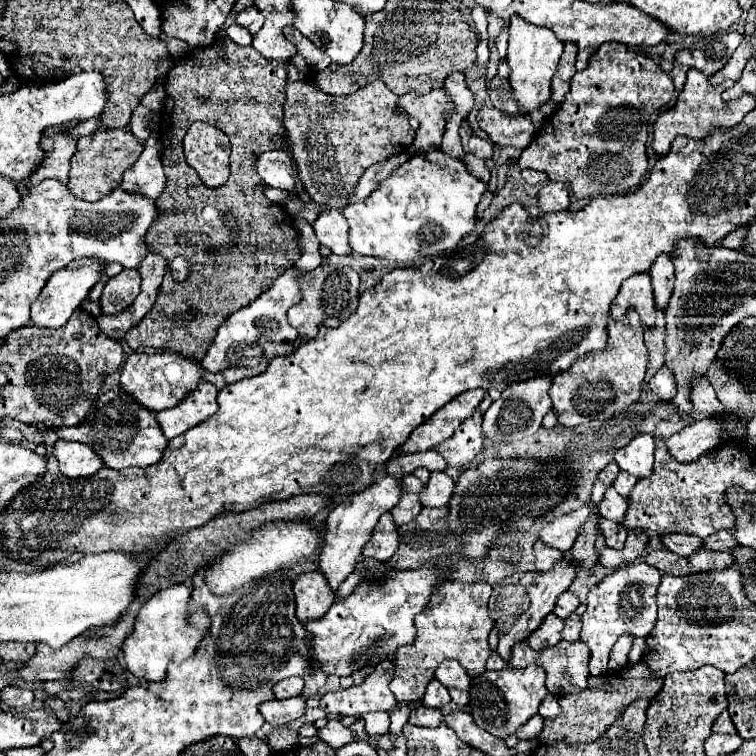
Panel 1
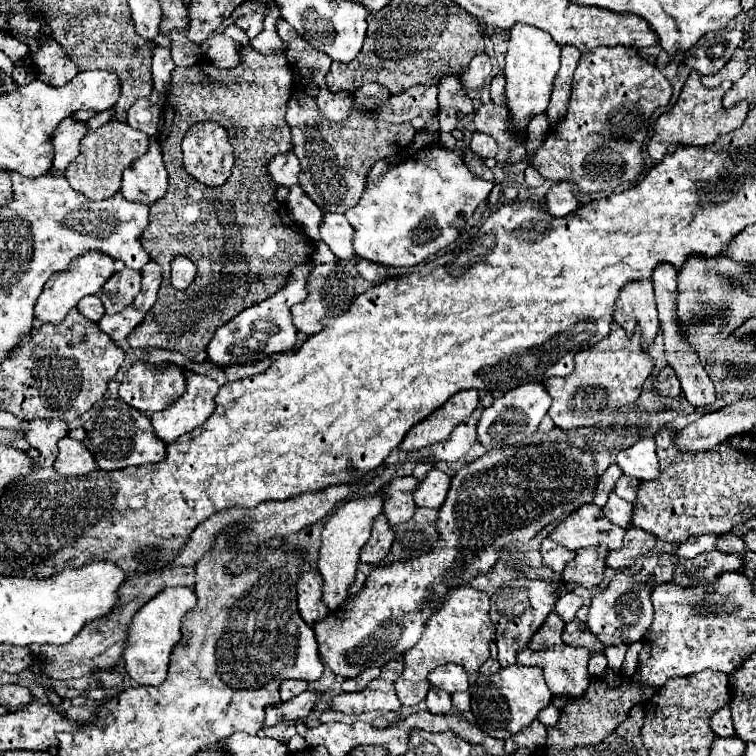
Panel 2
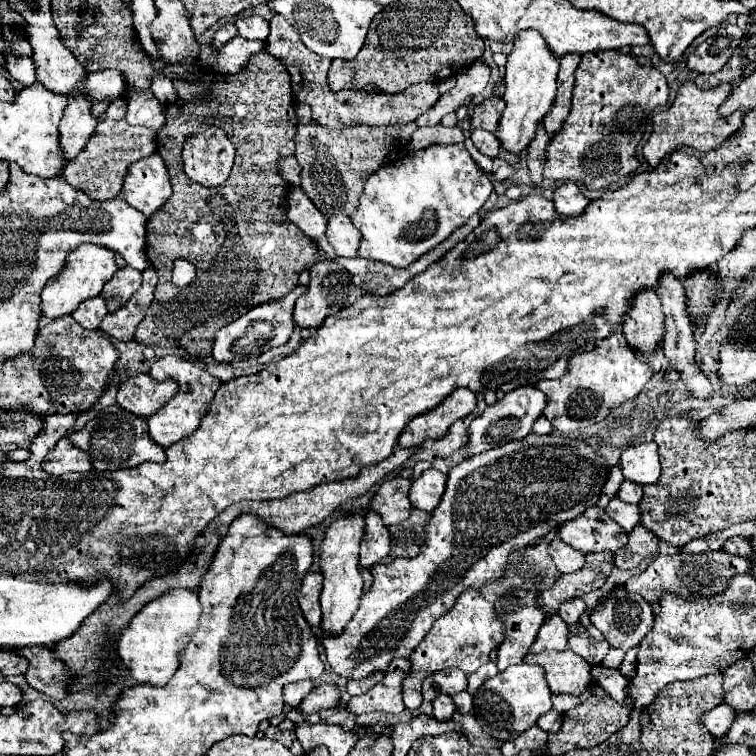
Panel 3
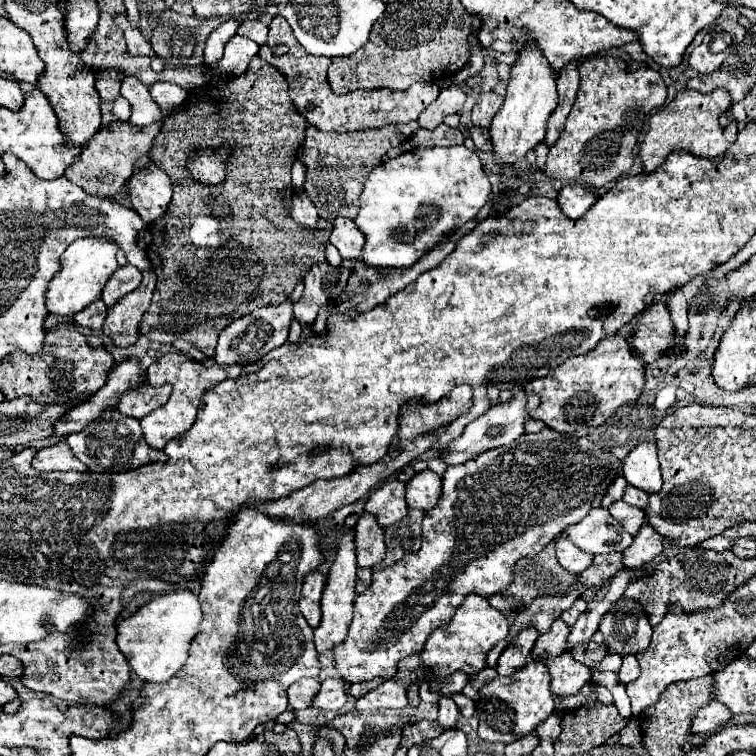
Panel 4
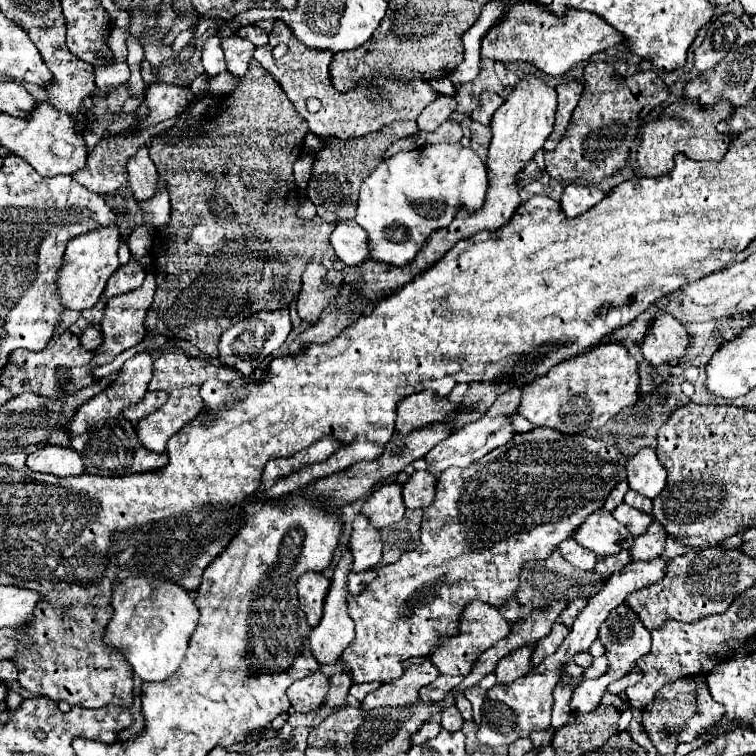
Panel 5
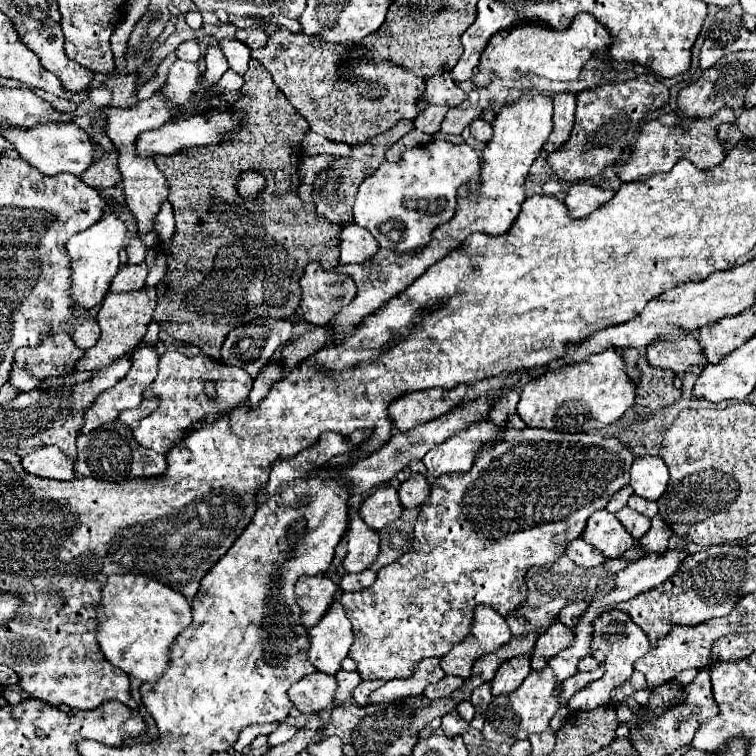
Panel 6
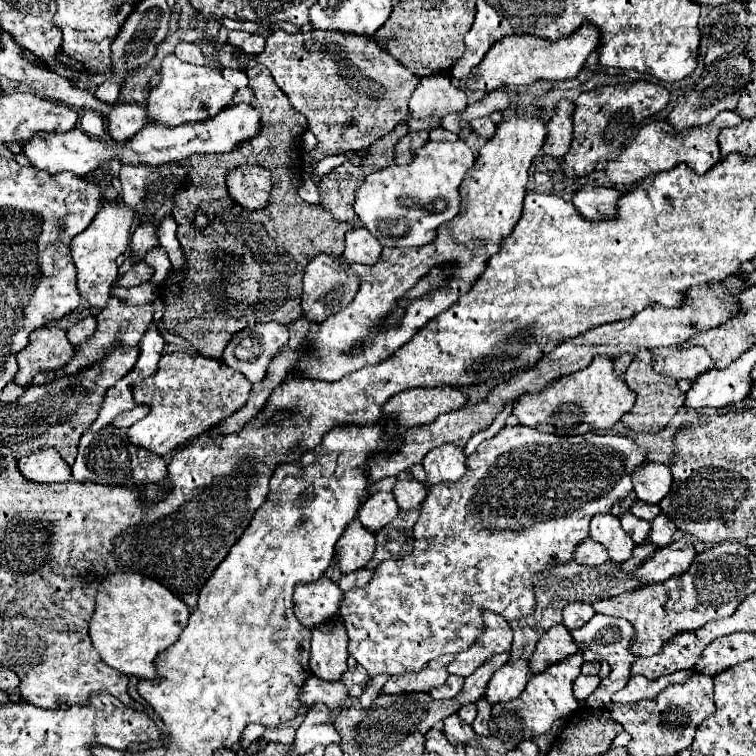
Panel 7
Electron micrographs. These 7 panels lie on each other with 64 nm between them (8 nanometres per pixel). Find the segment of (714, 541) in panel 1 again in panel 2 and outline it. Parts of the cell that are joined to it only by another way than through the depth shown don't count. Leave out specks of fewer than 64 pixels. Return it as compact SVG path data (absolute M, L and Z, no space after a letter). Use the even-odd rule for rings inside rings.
M732 532L722 534L722 536L718 538L716 548L718 548L720 552L728 552L728 554L744 554L744 552L746 552L746 544L744 544L744 540L738 538L738 536L732 534Z

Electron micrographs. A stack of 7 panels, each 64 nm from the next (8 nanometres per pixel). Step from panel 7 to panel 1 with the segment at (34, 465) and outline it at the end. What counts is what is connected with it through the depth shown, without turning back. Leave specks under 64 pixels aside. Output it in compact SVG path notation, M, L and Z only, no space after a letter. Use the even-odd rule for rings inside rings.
M58 440L54 444L54 456L58 458L60 472L66 478L88 478L104 466L98 454L82 442Z

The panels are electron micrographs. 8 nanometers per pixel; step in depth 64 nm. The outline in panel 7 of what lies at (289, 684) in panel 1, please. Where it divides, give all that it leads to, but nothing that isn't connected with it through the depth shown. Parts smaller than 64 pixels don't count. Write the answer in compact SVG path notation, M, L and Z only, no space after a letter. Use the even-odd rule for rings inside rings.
M310 676L302 688L300 694L300 702L304 706L312 706L316 702L324 702L328 708L332 710L340 710L340 708L348 708L348 692L346 686L342 682L324 682L316 676Z

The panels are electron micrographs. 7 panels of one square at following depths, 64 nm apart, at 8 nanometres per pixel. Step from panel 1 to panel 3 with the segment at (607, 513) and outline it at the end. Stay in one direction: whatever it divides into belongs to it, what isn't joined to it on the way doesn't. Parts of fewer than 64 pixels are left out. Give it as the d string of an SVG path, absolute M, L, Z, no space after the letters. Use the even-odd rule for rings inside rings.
M612 498L610 504L606 506L606 512L608 516L618 522L628 534L634 530L634 526L638 526L640 522L640 508L636 504L626 504L618 498Z

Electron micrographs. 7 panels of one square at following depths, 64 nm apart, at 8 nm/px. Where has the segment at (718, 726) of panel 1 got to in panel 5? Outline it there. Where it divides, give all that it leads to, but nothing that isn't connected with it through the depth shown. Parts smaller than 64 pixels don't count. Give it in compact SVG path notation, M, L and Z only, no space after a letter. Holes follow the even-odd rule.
M702 676L702 684L698 684L698 708L696 714L678 730L678 742L692 742L702 728L710 728L724 718L724 708L718 704L710 692L708 684Z

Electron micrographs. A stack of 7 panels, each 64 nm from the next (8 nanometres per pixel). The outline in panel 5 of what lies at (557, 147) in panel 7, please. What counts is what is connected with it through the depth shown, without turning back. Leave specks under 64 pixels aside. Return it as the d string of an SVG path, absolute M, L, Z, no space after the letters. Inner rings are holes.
M578 80L566 82L556 86L556 94L558 94L558 110L556 110L556 122L554 122L554 132L548 136L544 150L554 150L556 144L560 142L560 138L564 136L568 124L570 124L570 116L580 100L582 94L582 84Z

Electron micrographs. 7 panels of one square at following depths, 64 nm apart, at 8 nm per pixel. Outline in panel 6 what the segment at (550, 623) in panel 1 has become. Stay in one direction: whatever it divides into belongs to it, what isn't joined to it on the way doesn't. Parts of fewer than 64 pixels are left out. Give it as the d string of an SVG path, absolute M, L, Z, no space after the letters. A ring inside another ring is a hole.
M560 622L552 624L544 634L538 636L534 644L530 658L532 670L542 670L548 664L548 660L558 652L566 650L572 644L572 640L574 640L574 632L568 626L562 626Z

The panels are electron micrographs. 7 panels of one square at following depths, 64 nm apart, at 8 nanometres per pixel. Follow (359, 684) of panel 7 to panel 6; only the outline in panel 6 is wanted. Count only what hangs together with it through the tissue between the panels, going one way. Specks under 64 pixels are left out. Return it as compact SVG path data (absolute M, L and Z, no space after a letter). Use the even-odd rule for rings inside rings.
M340 670L338 672L338 692L336 692L336 702L342 704L342 702L348 702L352 698L352 692L354 688L362 682L362 678L358 678L358 670L354 672L344 672Z

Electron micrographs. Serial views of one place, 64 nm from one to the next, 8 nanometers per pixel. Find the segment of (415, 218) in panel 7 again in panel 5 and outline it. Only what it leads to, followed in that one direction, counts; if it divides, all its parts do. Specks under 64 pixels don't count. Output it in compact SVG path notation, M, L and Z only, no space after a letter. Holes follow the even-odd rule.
M442 142L382 160L360 186L354 218L368 232L370 256L394 266L408 264L434 230L454 220L458 206L466 206L470 212L482 206L486 182L486 164L470 146L462 144Z

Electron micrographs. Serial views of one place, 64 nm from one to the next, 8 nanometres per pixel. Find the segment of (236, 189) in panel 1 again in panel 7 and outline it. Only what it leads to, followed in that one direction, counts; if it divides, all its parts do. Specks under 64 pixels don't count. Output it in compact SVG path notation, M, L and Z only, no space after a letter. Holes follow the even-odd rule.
M250 60L246 74L256 96L252 106L262 114L262 132L230 154L190 156L180 162L188 168L188 178L174 194L174 220L178 222L178 240L188 270L178 296L160 286L160 298L166 306L162 316L166 330L188 340L202 356L214 360L220 360L230 338L244 328L266 322L284 326L296 322L302 316L300 294L304 266L322 250L342 256L344 236L354 228L354 224L336 222L322 206L308 204L296 194L302 182L300 140L306 132L306 118L292 108L266 66ZM244 162L272 172L274 186L270 204L264 210L248 212L234 204L226 192L226 172ZM196 210L208 214L208 228L196 230L192 226Z

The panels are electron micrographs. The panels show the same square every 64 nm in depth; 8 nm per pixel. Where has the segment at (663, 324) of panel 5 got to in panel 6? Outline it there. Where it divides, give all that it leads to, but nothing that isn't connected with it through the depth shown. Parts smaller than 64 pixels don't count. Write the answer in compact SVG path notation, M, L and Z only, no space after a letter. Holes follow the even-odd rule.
M680 334L680 338L672 342L654 342L646 348L646 358L650 366L672 370L674 374L690 372L706 362L694 334Z

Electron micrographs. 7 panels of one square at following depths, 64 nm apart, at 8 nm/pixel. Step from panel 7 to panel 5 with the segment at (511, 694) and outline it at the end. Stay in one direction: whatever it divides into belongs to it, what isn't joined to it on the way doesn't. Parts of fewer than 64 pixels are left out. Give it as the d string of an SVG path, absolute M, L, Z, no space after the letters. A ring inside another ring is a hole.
M524 646L514 650L510 656L502 658L496 666L496 678L498 684L510 684L520 676L526 676L526 672L530 672L530 654L532 654L532 646Z

